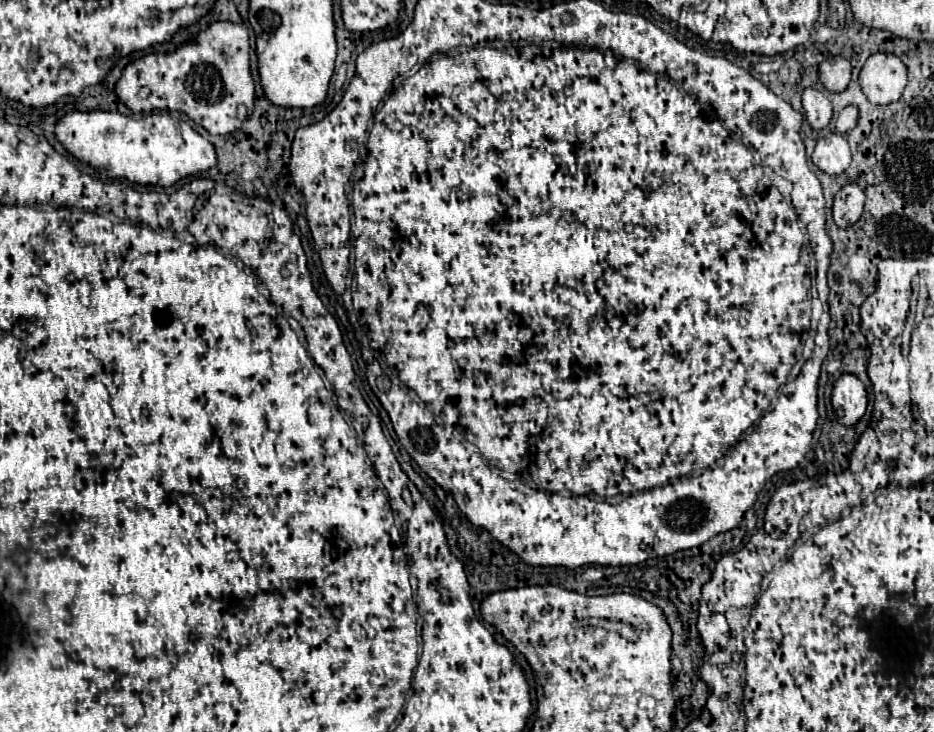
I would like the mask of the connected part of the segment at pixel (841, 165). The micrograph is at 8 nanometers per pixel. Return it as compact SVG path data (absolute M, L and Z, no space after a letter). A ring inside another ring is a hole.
M828 134L818 140L812 162L826 174L842 174L850 166L850 148L842 134Z

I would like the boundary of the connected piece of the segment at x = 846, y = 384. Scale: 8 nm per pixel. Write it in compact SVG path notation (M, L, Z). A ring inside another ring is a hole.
M842 374L832 388L832 408L836 412L836 420L844 426L854 426L866 412L866 390L864 384L852 376Z

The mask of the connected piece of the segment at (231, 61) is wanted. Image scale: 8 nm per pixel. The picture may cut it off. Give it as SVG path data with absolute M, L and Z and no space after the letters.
M212 22L202 32L198 32L198 40L192 44L180 44L170 54L146 54L130 62L116 82L116 94L118 100L132 112L178 110L214 136L238 130L242 126L242 120L236 114L238 106L246 106L248 114L254 110L254 80L250 74L250 40L246 26L234 22Z

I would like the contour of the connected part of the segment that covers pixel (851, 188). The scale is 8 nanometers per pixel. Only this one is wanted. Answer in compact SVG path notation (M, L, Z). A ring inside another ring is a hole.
M846 184L836 196L834 196L834 206L832 206L832 214L834 214L834 222L838 228L848 228L852 224L856 224L856 220L860 218L862 210L864 210L864 192L858 188L858 184Z

